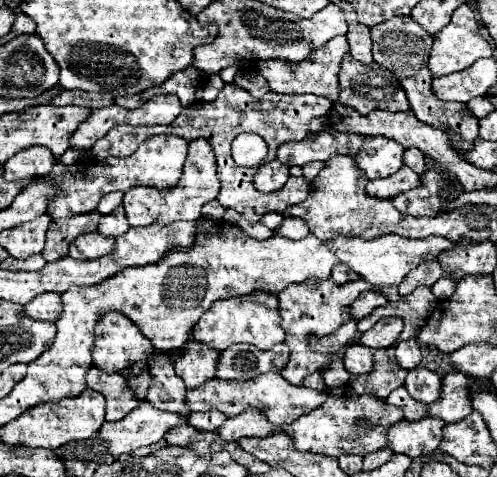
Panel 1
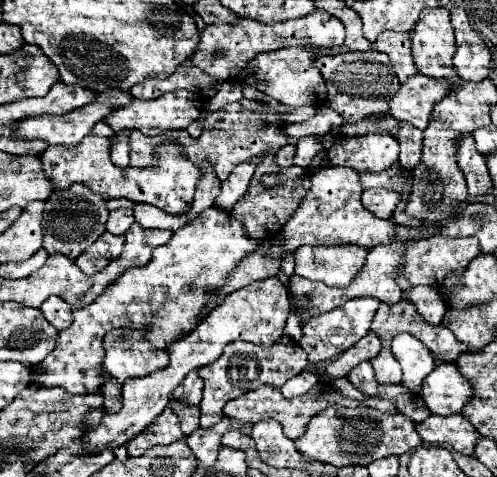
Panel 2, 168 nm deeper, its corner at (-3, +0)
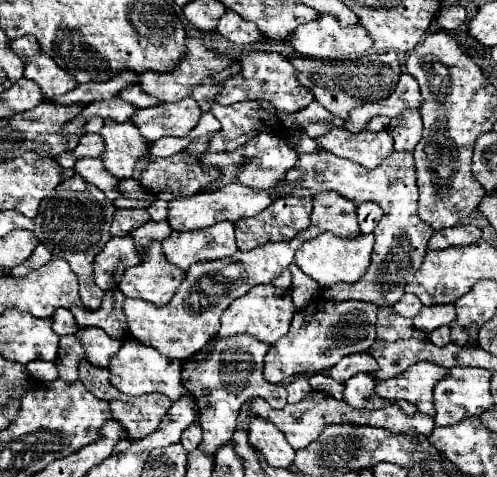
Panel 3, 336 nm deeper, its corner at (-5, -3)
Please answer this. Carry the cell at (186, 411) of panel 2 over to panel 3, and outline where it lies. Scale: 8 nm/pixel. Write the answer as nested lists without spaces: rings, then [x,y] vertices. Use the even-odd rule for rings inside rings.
[[[193,422],[183,434],[181,434],[181,444],[185,446],[187,452],[191,452],[193,448],[197,448],[201,442],[201,426],[197,422]]]

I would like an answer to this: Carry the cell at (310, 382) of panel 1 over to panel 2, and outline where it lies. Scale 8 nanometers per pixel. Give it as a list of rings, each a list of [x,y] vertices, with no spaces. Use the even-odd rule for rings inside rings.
[[[303,371],[303,373],[291,377],[291,379],[285,383],[285,385],[281,387],[281,393],[283,393],[285,399],[295,399],[295,397],[307,393],[307,391],[309,391],[313,385],[317,385],[317,383],[319,383],[319,379],[317,379],[315,373]]]

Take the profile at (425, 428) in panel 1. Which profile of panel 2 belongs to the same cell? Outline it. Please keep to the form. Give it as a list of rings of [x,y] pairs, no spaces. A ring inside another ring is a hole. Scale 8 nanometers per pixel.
[[[429,415],[423,423],[417,425],[417,433],[427,445],[451,445],[455,451],[471,457],[475,451],[475,443],[481,435],[475,427],[463,417],[435,417]]]

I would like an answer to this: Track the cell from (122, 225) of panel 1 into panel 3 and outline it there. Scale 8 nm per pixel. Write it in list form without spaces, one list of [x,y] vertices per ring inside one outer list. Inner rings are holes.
[[[117,210],[111,224],[111,236],[127,236],[139,224],[149,220],[147,210]]]

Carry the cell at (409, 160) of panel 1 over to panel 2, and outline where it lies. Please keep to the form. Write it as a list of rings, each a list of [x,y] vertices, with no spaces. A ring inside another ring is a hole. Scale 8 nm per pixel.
[[[401,123],[401,129],[395,133],[399,141],[399,163],[403,169],[413,169],[421,159],[421,143],[423,131],[413,127],[411,123]]]

